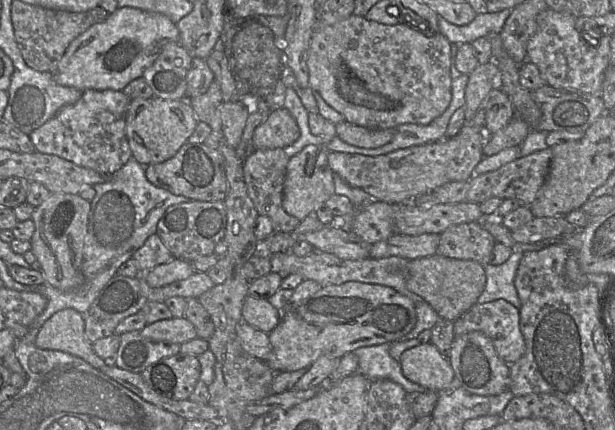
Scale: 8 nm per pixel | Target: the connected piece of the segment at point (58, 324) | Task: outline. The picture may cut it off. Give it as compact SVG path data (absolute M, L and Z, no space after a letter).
M72 308L60 310L47 319L39 329L35 344L40 349L79 357L97 370L107 364L96 355L86 338L84 317Z

